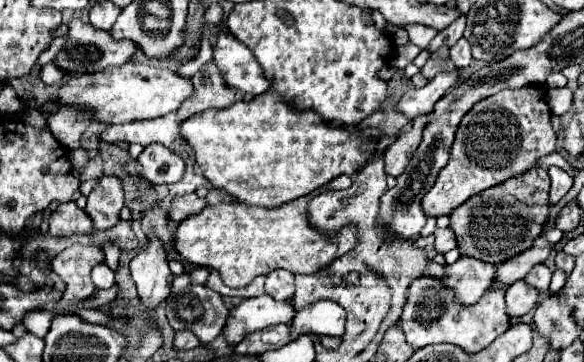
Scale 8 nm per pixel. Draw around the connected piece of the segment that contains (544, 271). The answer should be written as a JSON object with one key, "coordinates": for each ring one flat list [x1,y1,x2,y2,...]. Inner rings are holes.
{"coordinates":[[535,265,535,269,531,269,531,273,527,273,525,283,535,287,539,293,547,293,549,283,551,283,551,269,545,265]]}

